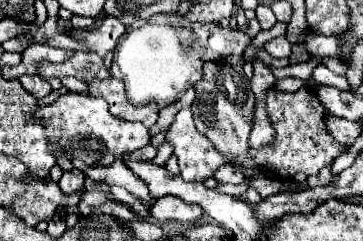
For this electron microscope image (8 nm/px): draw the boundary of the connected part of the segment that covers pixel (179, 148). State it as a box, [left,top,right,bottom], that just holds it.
[167,109,227,181]

